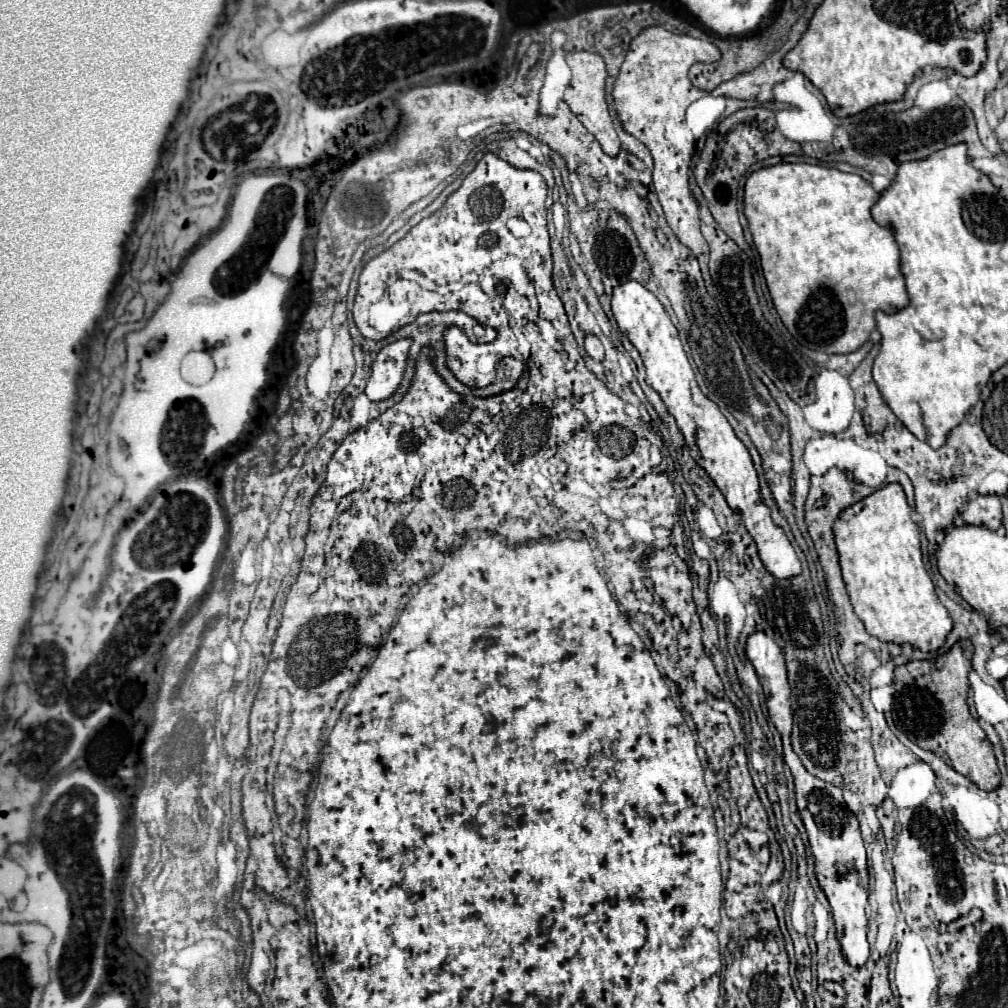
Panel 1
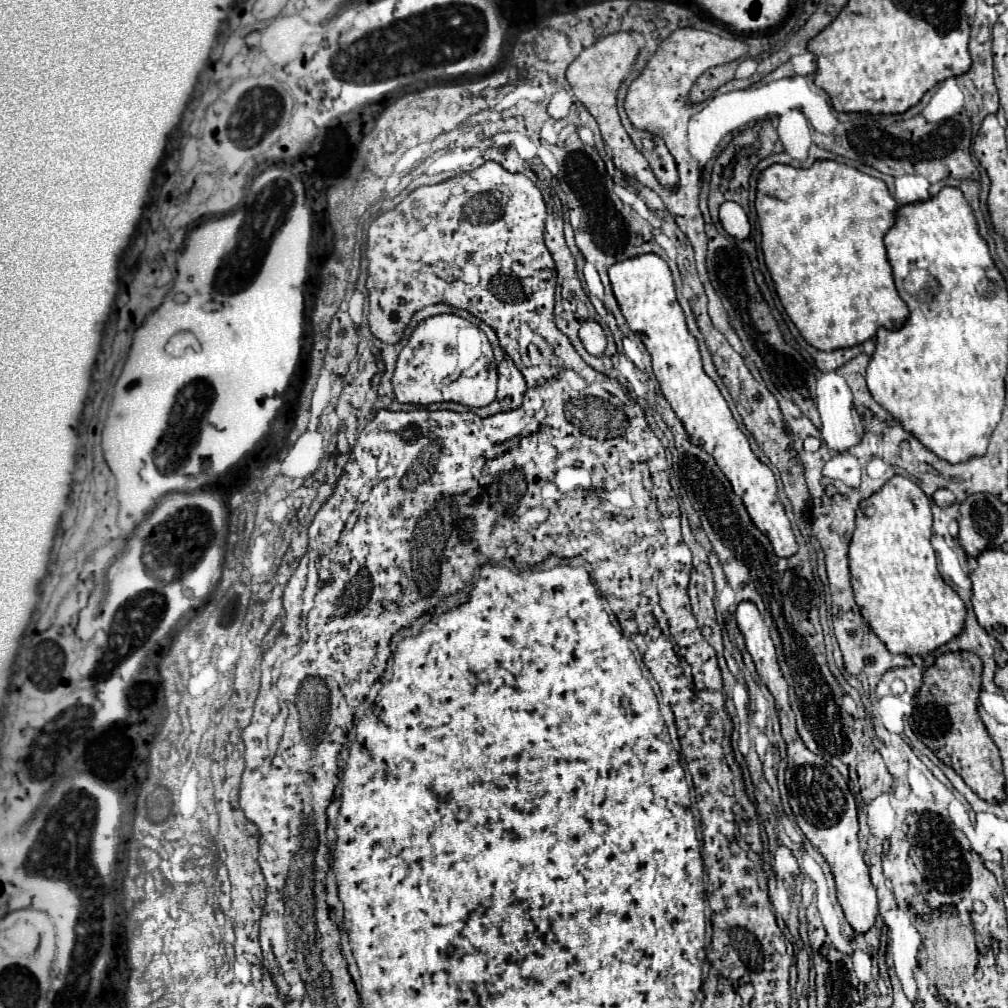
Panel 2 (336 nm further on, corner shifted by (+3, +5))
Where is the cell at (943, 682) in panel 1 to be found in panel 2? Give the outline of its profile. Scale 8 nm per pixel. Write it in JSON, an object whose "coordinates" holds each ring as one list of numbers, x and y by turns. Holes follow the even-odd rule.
{"coordinates":[[955,651,955,653,945,653,935,659,931,667,925,669,923,675,923,687,919,689,917,695,917,707,913,711,913,731,915,735,949,767,955,769,959,777,987,803,1001,803,1005,799,1005,777,1001,769,1001,757,999,749,989,737,979,713,977,713,977,697,981,691,981,659,975,653,969,651]]}

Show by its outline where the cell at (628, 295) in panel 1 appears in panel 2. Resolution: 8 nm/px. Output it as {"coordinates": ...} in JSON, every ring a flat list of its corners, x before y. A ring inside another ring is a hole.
{"coordinates":[[647,253,613,265,613,269,609,269,609,279,619,309,627,319,629,329,647,347,653,361,653,373,661,385,661,391,675,415,681,419,691,443,707,451,717,461,719,469,729,479,735,495,741,497,743,505,747,507,751,521,761,533,769,537,775,555,795,555,797,543,791,531,791,523,783,511,783,505,779,505,775,475,767,465,763,465,755,457,747,437,741,433,737,421,733,419,721,391,705,375,697,341,687,331,683,311,675,299,673,277,667,263,659,255]]}

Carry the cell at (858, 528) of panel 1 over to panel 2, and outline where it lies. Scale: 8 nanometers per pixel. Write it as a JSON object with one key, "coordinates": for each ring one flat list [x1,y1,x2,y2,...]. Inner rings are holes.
{"coordinates":[[907,477,889,479,877,493,863,499,857,509,855,531,849,543,849,569,855,601,873,633,897,655,927,655,961,633,965,623,965,603,937,571,935,549,929,541,933,533,931,521,927,495]]}

